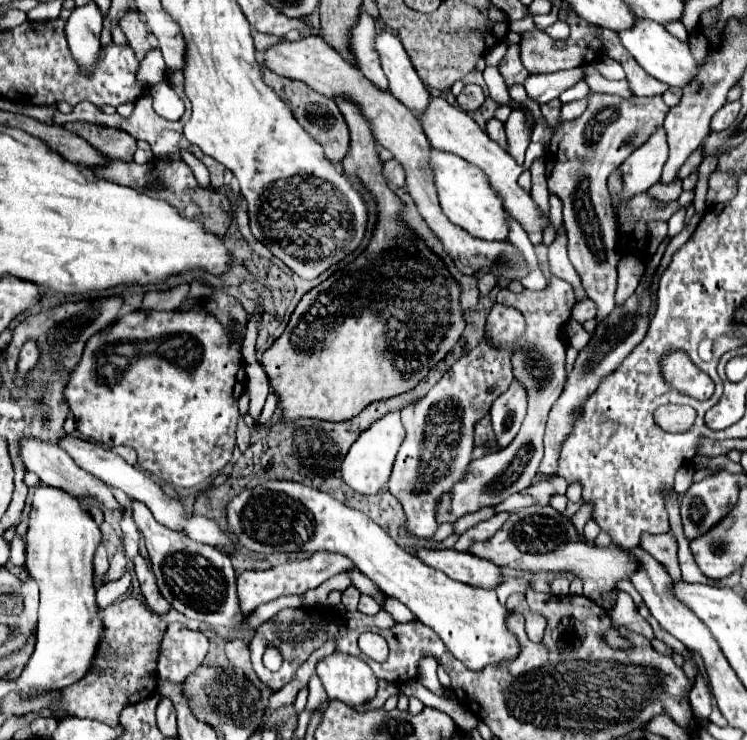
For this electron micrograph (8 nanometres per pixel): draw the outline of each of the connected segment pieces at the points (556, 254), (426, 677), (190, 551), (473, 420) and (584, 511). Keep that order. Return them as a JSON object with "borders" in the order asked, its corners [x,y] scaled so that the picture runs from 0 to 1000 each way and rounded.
{"borders":[[[[751,304],[748,309],[748,320],[746,326],[735,334],[735,358],[738,358],[738,369],[762,380],[767,385],[770,393],[770,404],[778,407],[783,404],[783,393],[778,391],[778,380],[775,372],[770,369],[762,347],[759,347],[759,318],[756,318],[756,304]]],[[[572,888],[572,891],[566,891],[566,899],[564,899],[564,907],[561,907],[561,915],[558,915],[577,936],[582,936],[582,939],[588,939],[588,942],[596,942],[596,945],[604,945],[606,939],[590,926],[590,920],[588,920],[588,915],[585,915],[585,896],[582,896],[582,891],[577,891],[577,888]]],[[[181,677],[175,688],[183,715],[191,720],[197,745],[202,750],[210,793],[216,804],[229,815],[229,820],[250,831],[253,836],[264,836],[285,847],[315,847],[325,842],[328,834],[320,828],[320,809],[315,801],[317,777],[309,764],[309,755],[282,736],[256,731],[250,726],[242,726],[237,718],[213,709],[197,682]]],[[[663,409],[652,426],[647,461],[614,482],[569,536],[539,550],[537,566],[545,591],[531,612],[518,658],[542,688],[542,712],[548,720],[564,726],[580,726],[585,720],[588,672],[604,666],[609,653],[622,647],[636,607],[636,574],[655,558],[660,542],[684,520],[684,482],[692,461],[703,453],[703,442],[697,420]]],[[[783,677],[780,682],[778,682],[778,688],[764,699],[764,704],[767,704],[767,709],[772,712],[772,718],[775,720],[780,720],[780,709],[788,704],[788,699],[791,699],[791,693],[794,693],[794,685],[791,685],[791,677]]]]}

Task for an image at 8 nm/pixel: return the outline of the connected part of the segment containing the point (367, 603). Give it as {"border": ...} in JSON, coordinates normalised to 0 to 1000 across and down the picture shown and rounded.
{"border":[[[483,804],[481,826],[491,831],[501,831],[510,823],[509,818],[494,804]]]}

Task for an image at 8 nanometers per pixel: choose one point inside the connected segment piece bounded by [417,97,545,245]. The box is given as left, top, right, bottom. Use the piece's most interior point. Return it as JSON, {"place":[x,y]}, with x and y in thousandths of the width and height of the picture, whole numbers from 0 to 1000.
{"place":[600,173]}

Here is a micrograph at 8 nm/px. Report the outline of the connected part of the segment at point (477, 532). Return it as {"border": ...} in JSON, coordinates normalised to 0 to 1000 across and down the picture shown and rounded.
{"border":[[[673,691],[673,693],[665,693],[663,699],[657,699],[657,701],[652,701],[652,704],[639,707],[636,712],[625,715],[622,720],[617,720],[614,731],[609,734],[609,742],[612,742],[612,745],[625,745],[633,734],[657,728],[657,726],[663,723],[663,718],[668,718],[668,715],[673,712],[673,707],[676,707],[681,699],[684,699],[684,693]]]}

